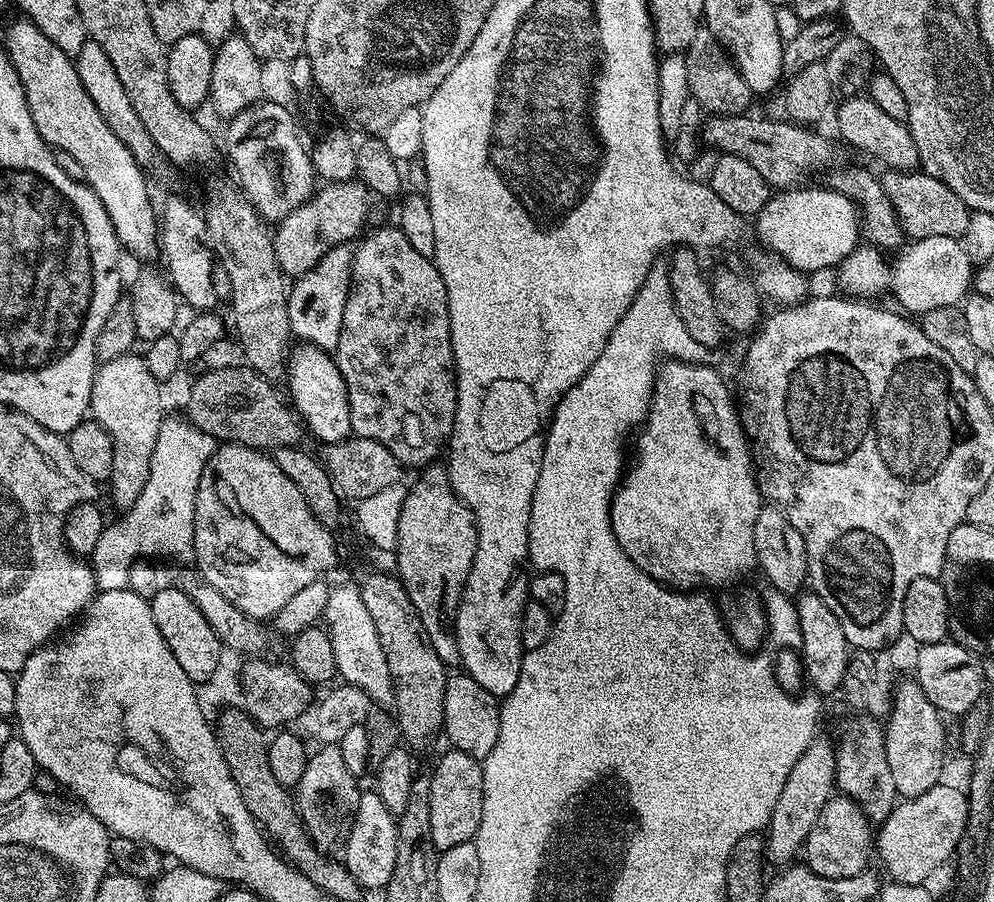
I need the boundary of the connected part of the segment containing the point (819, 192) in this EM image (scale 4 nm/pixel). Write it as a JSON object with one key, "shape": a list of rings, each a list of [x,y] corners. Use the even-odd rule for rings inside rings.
{"shape":[[[793,186],[777,191],[766,202],[766,206],[755,217],[754,232],[760,235],[771,255],[779,256],[790,267],[797,268],[805,274],[820,272],[823,268],[835,269],[854,251],[862,240],[862,217],[850,198],[832,191],[827,186],[821,188],[804,188],[808,186]]]}

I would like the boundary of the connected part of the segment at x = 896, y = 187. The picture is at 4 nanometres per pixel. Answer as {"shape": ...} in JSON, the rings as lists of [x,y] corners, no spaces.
{"shape":[[[888,170],[880,176],[880,181],[886,190],[886,198],[890,198],[890,206],[894,206],[894,214],[909,241],[939,236],[960,240],[966,234],[966,226],[970,222],[972,212],[966,206],[966,202],[962,202],[962,198],[958,198],[958,194],[954,194],[954,190],[946,186],[946,182],[922,170],[911,172]]]}

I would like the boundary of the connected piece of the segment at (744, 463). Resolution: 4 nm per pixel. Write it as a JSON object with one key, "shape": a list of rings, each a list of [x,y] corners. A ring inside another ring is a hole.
{"shape":[[[680,360],[665,363],[656,373],[656,385],[652,391],[652,405],[648,407],[648,416],[639,429],[636,440],[636,453],[623,473],[620,486],[612,498],[612,529],[622,546],[622,550],[650,578],[673,590],[704,590],[720,588],[723,584],[732,584],[739,576],[747,574],[757,567],[754,554],[754,522],[758,519],[758,510],[762,506],[760,488],[756,485],[756,470],[748,437],[744,434],[744,425],[740,422],[740,413],[734,403],[734,396],[728,393],[722,377],[715,367],[707,364],[684,364]]]}

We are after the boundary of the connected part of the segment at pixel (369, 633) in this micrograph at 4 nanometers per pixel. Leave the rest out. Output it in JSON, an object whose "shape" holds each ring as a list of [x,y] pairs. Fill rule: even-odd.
{"shape":[[[355,583],[340,584],[328,593],[323,627],[334,646],[334,662],[339,679],[362,690],[377,705],[388,706],[393,703],[390,666],[386,666],[386,654],[382,654],[382,642],[378,642],[378,630],[374,630],[374,621],[362,602],[362,594]]]}

